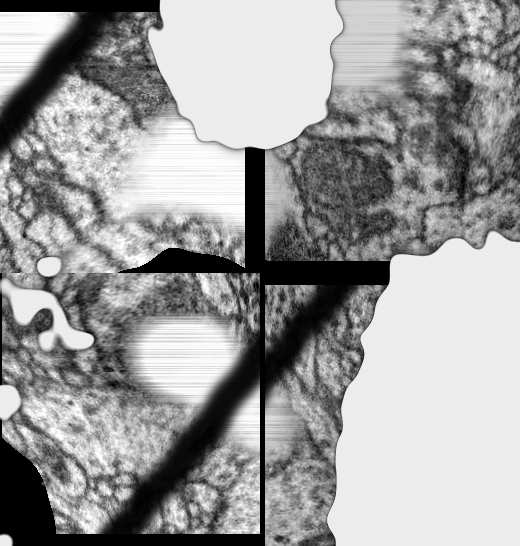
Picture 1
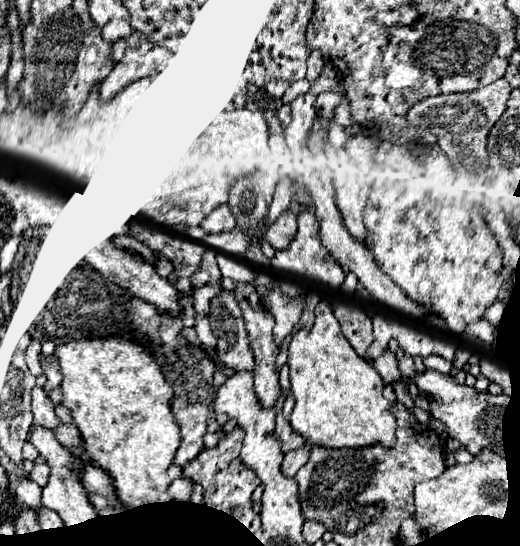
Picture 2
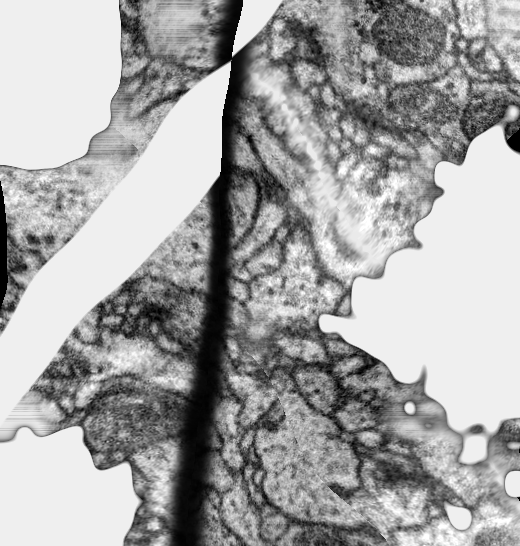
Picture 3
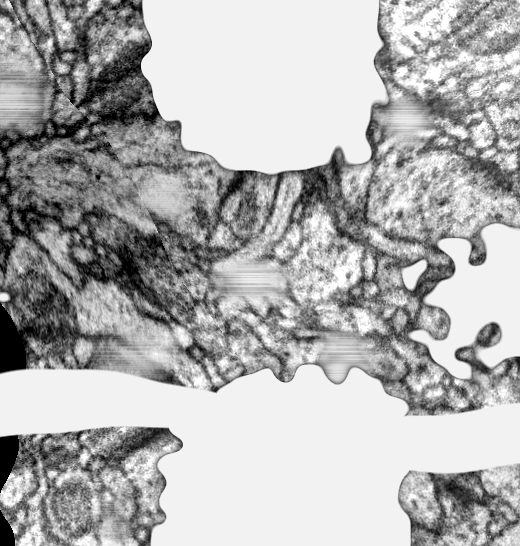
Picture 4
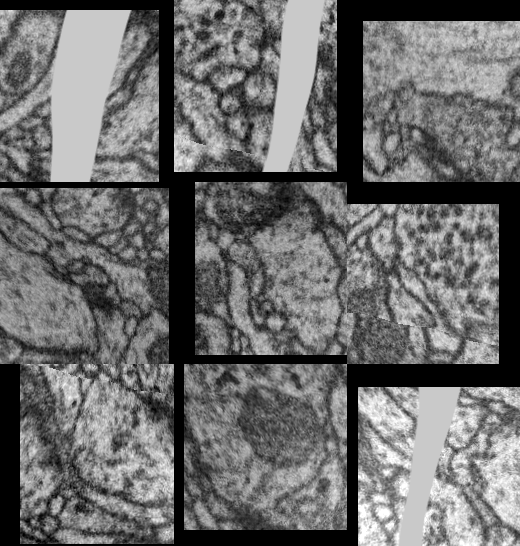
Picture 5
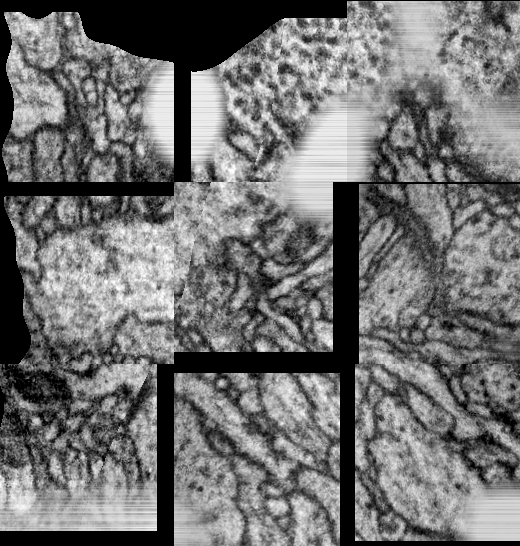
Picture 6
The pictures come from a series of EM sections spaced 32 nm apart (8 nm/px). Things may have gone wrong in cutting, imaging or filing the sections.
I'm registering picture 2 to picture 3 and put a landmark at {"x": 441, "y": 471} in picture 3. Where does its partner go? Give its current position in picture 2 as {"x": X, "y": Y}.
{"x": 449, "y": 424}

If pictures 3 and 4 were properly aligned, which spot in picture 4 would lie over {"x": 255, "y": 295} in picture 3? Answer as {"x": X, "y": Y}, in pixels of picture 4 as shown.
{"x": 291, "y": 280}

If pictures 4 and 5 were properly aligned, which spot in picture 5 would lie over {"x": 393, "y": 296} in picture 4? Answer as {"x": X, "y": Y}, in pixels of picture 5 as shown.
{"x": 75, "y": 538}

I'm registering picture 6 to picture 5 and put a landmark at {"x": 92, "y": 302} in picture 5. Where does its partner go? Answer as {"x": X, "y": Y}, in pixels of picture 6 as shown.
{"x": 490, "y": 483}

